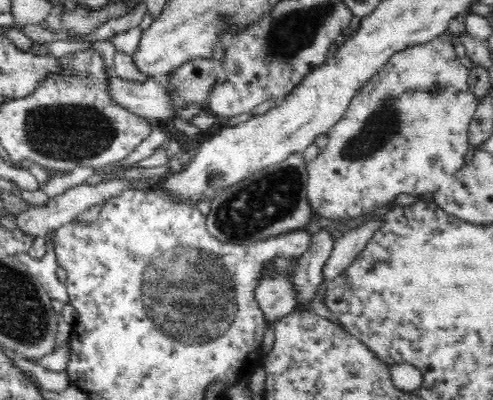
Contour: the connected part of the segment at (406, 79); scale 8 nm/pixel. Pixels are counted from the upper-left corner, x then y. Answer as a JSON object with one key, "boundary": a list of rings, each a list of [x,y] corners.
{"boundary":[[[439,37],[428,41],[427,44],[412,45],[408,49],[401,49],[401,52],[394,53],[389,58],[389,62],[366,85],[361,86],[361,90],[356,92],[356,96],[352,96],[344,117],[328,130],[325,148],[320,151],[316,158],[307,162],[308,185],[306,194],[310,206],[320,216],[334,222],[340,222],[346,220],[346,218],[357,218],[375,210],[378,206],[384,206],[384,204],[394,201],[402,193],[420,196],[426,194],[426,192],[440,190],[440,184],[464,164],[464,156],[468,152],[469,136],[467,135],[467,128],[477,110],[476,97],[470,91],[467,82],[469,70],[456,55],[453,43],[448,44]]]}

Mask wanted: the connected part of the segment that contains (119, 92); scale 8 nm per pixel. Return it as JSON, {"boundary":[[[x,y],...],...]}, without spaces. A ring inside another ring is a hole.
{"boundary":[[[148,77],[143,83],[131,82],[122,78],[110,78],[112,102],[120,108],[126,108],[133,115],[146,120],[165,120],[177,112],[170,99],[168,86],[160,78]]]}

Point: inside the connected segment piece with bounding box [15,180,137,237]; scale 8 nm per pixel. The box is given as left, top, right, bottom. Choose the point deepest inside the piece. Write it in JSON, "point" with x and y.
{"point":[38,221]}

